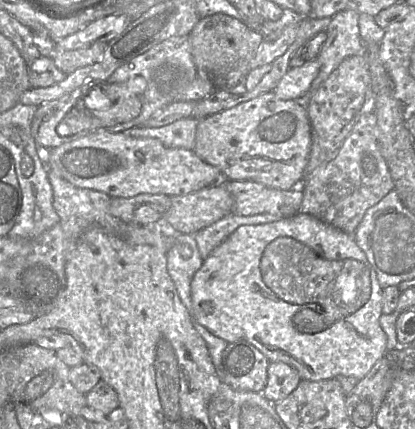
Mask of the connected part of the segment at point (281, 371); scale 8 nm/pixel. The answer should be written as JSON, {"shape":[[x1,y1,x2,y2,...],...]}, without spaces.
{"shape":[[270,362,267,374,267,384,262,395,270,402,285,399,302,380,298,371,285,362]]}

